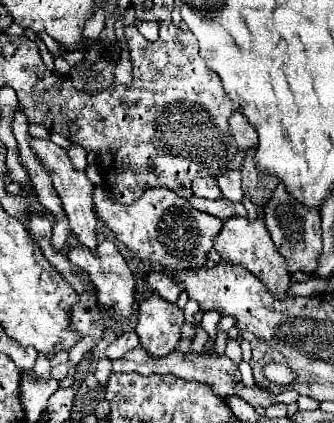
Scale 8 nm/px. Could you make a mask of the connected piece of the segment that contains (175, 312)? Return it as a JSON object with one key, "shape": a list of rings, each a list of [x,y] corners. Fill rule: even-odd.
{"shape":[[[150,295],[140,303],[136,333],[150,355],[172,353],[180,341],[182,325],[184,311],[160,295]]]}

